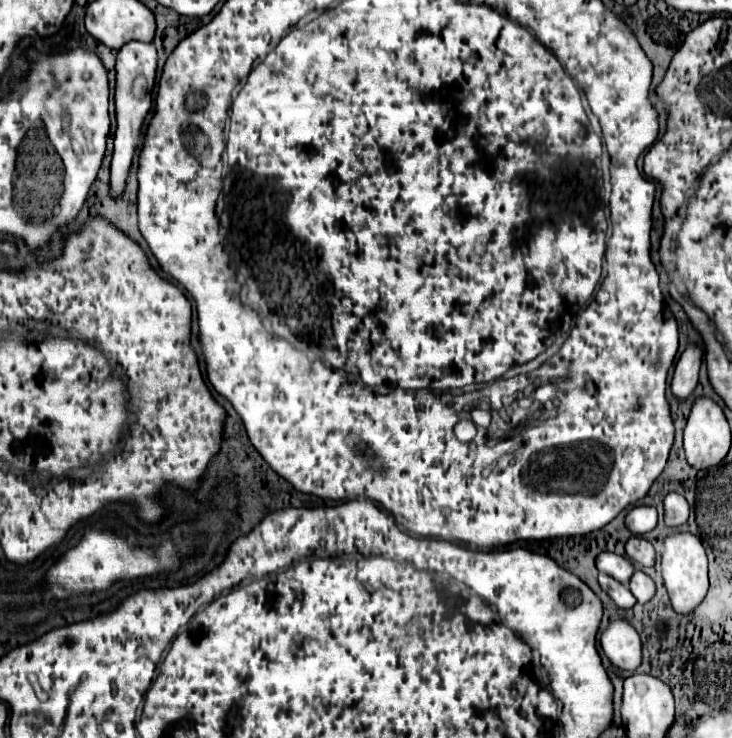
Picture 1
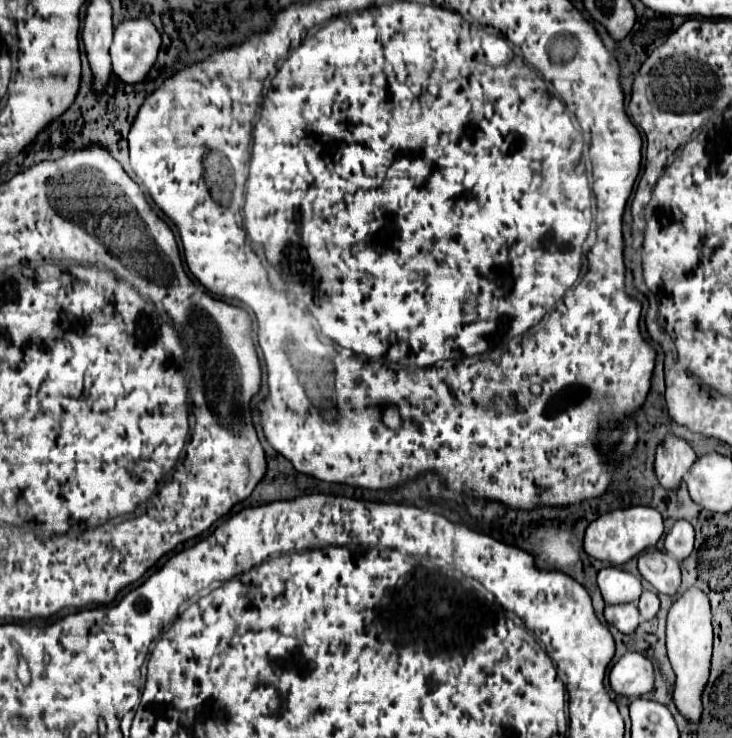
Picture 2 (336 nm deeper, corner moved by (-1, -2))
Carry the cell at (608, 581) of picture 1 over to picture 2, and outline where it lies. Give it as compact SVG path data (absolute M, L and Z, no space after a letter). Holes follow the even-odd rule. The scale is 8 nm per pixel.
M633 602L629 604L609 604L605 606L605 620L615 626L619 632L623 634L631 634L635 632L635 628L639 626L641 622L641 616L639 616L639 610Z

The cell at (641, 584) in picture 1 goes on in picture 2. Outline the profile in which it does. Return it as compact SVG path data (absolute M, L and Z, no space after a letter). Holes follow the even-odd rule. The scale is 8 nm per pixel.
M643 590L641 598L637 602L637 608L639 608L643 620L653 618L657 614L657 610L659 610L659 598L657 598L657 594L651 592L651 590Z

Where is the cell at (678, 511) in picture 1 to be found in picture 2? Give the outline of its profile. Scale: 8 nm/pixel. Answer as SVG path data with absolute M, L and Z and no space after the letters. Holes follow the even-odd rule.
M677 520L665 536L665 550L677 560L685 560L693 550L693 526L687 520Z

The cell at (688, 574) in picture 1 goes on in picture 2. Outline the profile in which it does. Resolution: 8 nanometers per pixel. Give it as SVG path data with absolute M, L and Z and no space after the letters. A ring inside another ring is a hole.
M689 586L667 614L667 652L671 666L677 674L677 686L673 700L681 714L687 720L697 722L701 718L701 692L707 684L709 676L709 660L711 660L711 646L713 646L713 626L711 626L711 604L705 590L697 586Z

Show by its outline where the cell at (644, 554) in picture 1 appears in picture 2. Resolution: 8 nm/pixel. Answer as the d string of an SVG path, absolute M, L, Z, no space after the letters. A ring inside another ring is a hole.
M647 550L639 554L639 572L657 592L663 594L675 594L681 584L679 562L667 552Z

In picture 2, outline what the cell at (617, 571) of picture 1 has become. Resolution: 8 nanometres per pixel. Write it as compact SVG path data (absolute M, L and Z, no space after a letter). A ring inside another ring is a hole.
M617 566L601 568L597 576L597 584L605 598L605 604L637 602L641 596L641 580Z

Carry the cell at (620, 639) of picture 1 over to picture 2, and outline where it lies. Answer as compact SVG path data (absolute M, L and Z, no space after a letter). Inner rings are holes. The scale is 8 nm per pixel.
M625 652L611 668L609 684L617 694L643 696L653 690L653 664L639 652Z

